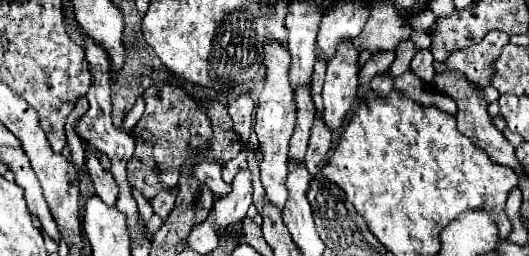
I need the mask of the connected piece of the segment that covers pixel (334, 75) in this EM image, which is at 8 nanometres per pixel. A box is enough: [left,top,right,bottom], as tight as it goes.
[323,40,359,130]

